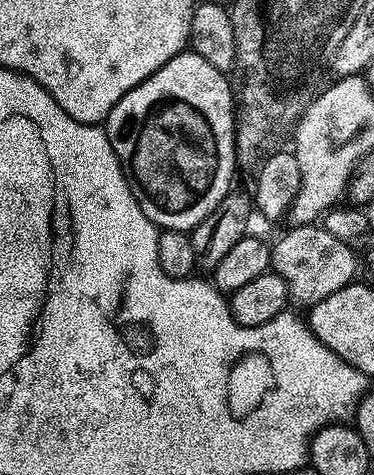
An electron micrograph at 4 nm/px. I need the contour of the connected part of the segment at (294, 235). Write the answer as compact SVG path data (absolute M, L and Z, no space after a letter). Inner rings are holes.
M323 225L293 226L275 244L271 244L271 270L285 282L288 298L292 303L301 303L311 309L318 301L338 293L357 278L358 255L347 243L338 241Z

